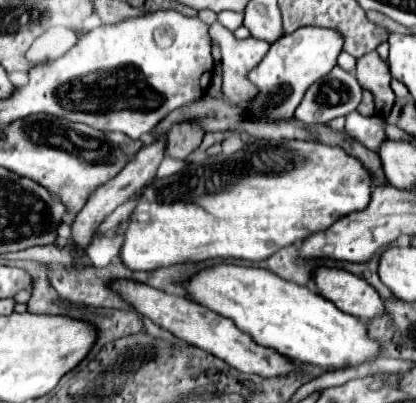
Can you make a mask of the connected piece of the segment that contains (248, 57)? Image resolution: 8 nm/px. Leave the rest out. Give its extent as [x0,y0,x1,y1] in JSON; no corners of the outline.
[208,22,269,106]

